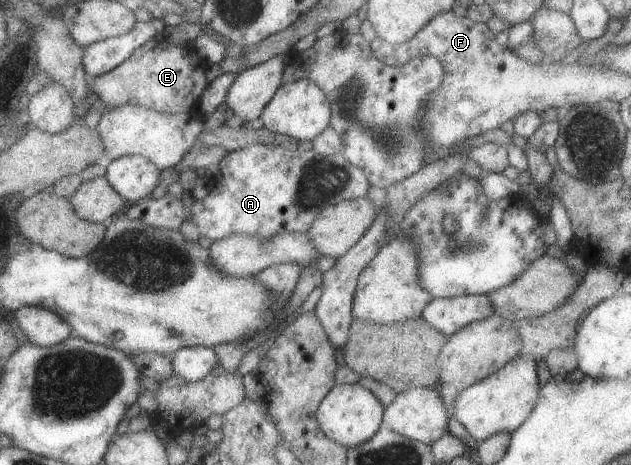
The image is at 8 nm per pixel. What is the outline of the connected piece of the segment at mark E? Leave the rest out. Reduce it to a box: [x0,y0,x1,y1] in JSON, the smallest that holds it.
[89,35,211,114]

